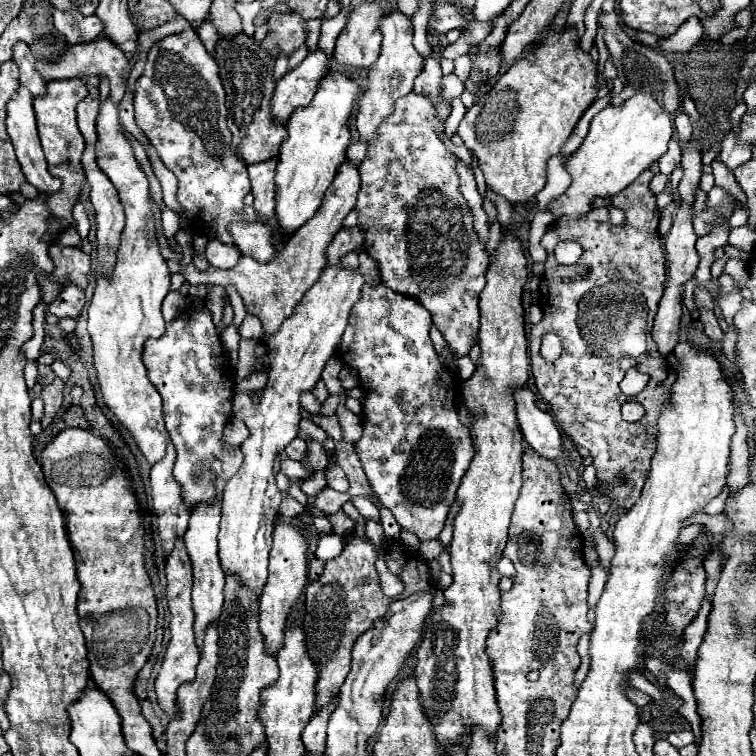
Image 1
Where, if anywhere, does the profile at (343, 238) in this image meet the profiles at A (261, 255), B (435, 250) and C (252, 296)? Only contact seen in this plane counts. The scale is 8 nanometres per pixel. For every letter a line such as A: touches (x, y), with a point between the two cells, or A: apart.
A: apart
B: touches (363, 235)
C: touches (328, 244)

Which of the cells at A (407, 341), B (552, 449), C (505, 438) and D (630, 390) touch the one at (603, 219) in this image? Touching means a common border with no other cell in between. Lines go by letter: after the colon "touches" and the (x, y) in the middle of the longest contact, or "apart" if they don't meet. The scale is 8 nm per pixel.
A: apart
B: touches (556, 420)
C: touches (528, 359)
D: touches (623, 377)

